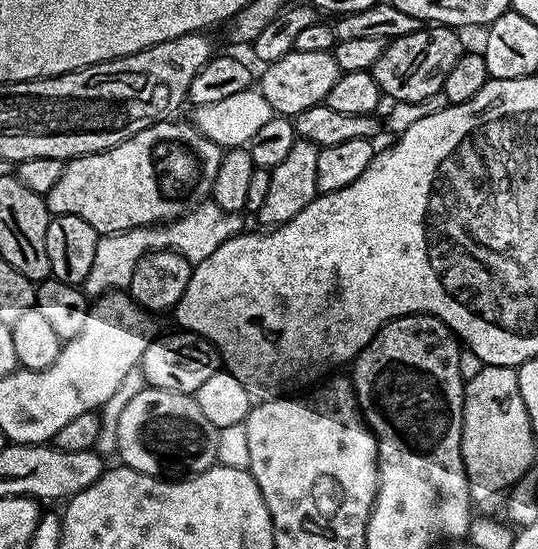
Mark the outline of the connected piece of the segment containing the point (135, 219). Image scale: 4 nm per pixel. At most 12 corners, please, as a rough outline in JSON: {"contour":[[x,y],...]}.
{"contour":[[157,121],[67,160],[51,214],[101,235],[207,200],[222,149]]}

